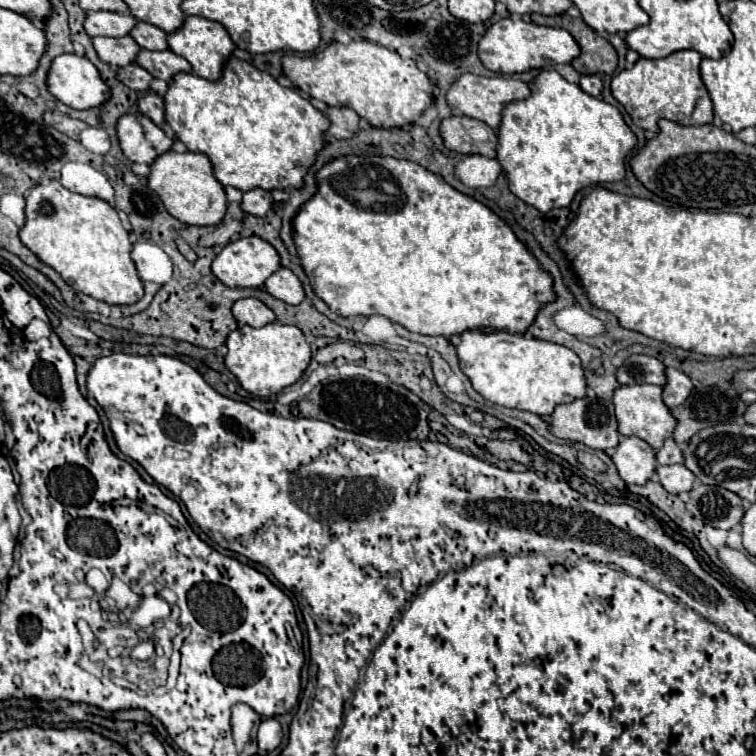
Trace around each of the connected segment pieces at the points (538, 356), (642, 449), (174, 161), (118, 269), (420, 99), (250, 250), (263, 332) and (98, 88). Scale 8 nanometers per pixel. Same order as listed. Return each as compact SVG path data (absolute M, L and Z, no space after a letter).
M478 328L462 332L460 344L454 348L458 354L458 366L470 378L472 388L492 404L550 416L556 404L586 396L582 364L576 352L566 346L532 336L498 332L494 328Z
M620 436L616 452L610 456L620 478L628 484L646 484L654 474L654 450L636 436Z
M168 150L168 152L160 154L150 164L148 188L154 190L160 196L160 200L164 202L164 208L174 218L178 218L180 222L196 224L196 226L214 226L226 214L226 204L228 202L226 202L224 188L214 178L210 160L204 154L200 154L200 152L176 154L176 152Z
M58 180L36 184L26 196L26 224L20 228L20 240L76 292L118 306L134 304L144 296L142 280L138 280L138 272L130 260L132 242L128 232L118 212L100 198L70 192Z
M368 40L350 44L330 42L324 50L312 54L286 54L282 58L284 76L308 96L328 106L352 108L362 120L376 128L400 128L412 124L430 104L432 86L414 60L402 60L396 50Z
M250 236L230 242L212 262L212 274L228 288L262 288L266 276L274 274L280 268L278 252L262 238Z
M280 322L266 324L262 328L242 326L230 332L226 340L226 368L236 376L240 386L256 396L270 396L282 388L294 384L310 364L310 346L306 344L302 330Z
M60 54L52 60L46 86L56 100L76 110L100 106L110 98L110 88L106 88L94 64L76 54Z

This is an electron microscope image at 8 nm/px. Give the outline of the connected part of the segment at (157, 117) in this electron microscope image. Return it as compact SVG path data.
M146 92L142 98L138 98L138 110L148 116L154 124L164 124L164 104L162 98L154 92Z

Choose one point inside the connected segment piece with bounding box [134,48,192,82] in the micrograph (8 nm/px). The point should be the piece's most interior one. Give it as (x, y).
(163, 65)

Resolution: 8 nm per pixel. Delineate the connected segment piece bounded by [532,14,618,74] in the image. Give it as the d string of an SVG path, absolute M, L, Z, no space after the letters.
M532 14L532 22L540 26L564 28L572 34L572 38L580 46L580 56L570 64L578 74L612 74L618 66L618 56L612 44L598 36L582 18L572 18L568 14L558 16L542 16Z

